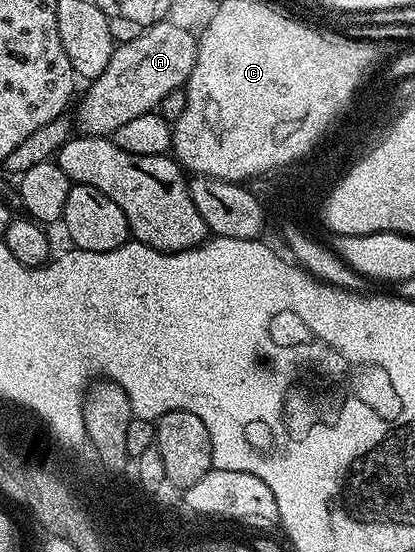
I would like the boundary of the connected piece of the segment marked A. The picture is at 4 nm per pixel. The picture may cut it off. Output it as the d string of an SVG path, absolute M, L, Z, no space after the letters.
M164 19L147 28L137 38L120 42L110 56L109 64L99 77L94 78L78 109L76 124L81 127L84 136L102 137L112 136L118 127L123 127L137 116L154 112L158 105L170 91L182 88L192 73L193 63L196 62L196 47L198 40L194 32L187 31Z

